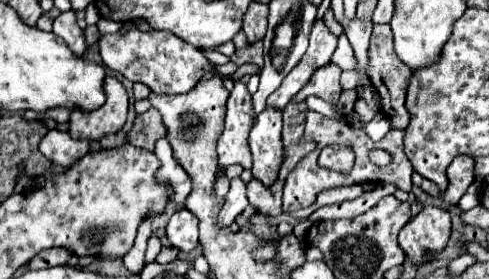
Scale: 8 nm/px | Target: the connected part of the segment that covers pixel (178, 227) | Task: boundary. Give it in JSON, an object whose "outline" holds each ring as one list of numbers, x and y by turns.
{"outline":[[182,209,180,213,174,213,170,217,170,223,166,227,168,239,178,247,180,251,192,251,198,245,198,225,196,215,188,209]]}

